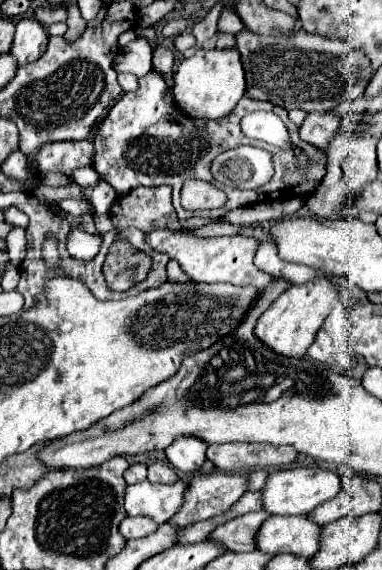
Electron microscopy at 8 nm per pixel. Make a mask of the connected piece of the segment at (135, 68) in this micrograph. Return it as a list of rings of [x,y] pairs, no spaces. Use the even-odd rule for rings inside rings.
[[[137,38],[119,50],[115,58],[115,70],[135,74],[137,78],[145,76],[151,70],[151,44],[145,38]]]

